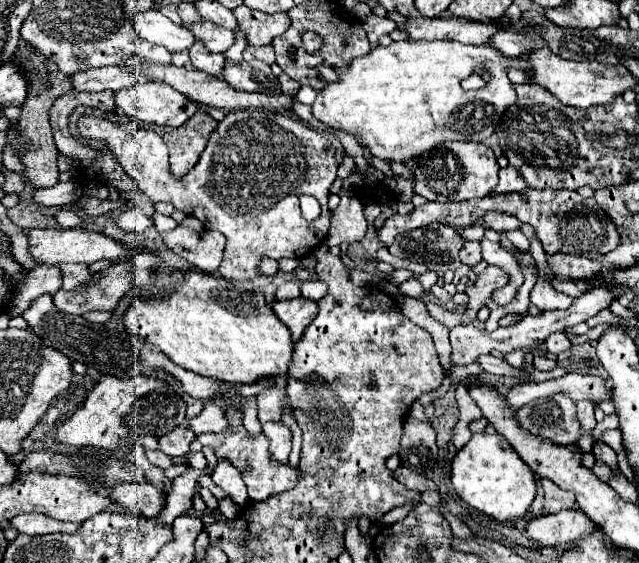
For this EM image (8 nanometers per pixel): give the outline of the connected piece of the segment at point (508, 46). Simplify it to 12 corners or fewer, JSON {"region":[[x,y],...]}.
{"region":[[531,26],[491,38],[499,52],[519,58],[547,46]]}

